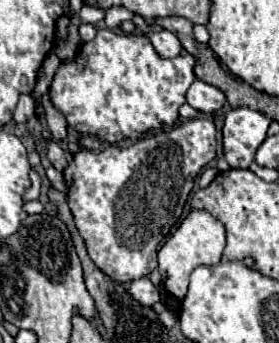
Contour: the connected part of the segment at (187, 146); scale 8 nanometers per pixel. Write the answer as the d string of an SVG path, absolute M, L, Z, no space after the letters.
M189 118L171 130L157 130L131 146L109 146L101 152L81 150L73 156L63 170L67 182L67 200L73 212L77 230L85 240L87 252L97 268L109 274L117 282L131 282L135 278L151 274L155 268L155 254L159 244L169 236L179 222L183 206L193 190L195 178L215 158L217 130L211 118Z

